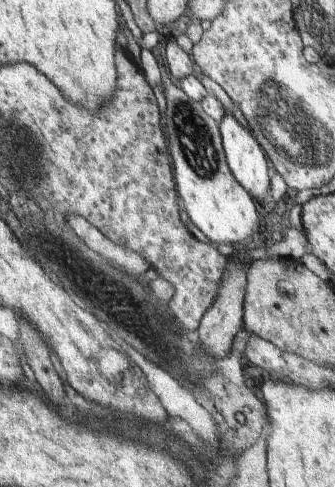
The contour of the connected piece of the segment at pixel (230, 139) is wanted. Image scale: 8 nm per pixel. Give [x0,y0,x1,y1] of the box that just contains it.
[218,113,269,198]

